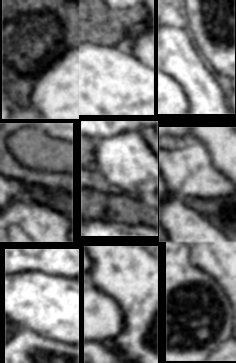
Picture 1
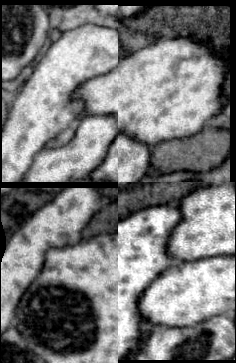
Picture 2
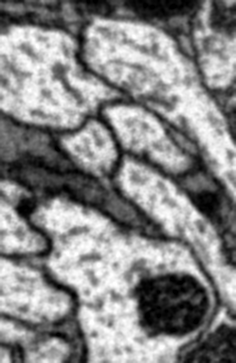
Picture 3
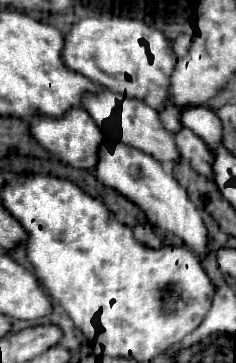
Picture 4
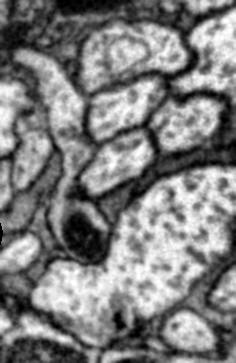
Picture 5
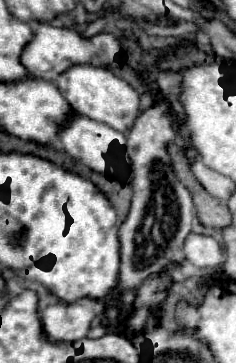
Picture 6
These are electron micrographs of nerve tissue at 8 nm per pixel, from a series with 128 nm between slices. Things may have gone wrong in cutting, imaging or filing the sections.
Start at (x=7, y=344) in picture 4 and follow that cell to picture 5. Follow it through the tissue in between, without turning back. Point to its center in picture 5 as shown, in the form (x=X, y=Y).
(x=184, y=331)

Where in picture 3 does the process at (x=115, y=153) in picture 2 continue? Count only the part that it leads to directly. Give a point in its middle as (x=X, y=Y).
(x=93, y=150)

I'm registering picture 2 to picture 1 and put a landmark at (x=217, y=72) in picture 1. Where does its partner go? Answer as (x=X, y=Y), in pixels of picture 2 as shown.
(x=17, y=84)

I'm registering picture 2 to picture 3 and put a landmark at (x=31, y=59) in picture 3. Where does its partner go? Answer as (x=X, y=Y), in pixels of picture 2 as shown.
(x=197, y=64)

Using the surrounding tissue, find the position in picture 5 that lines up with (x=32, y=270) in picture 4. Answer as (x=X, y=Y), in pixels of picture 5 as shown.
(x=203, y=270)

